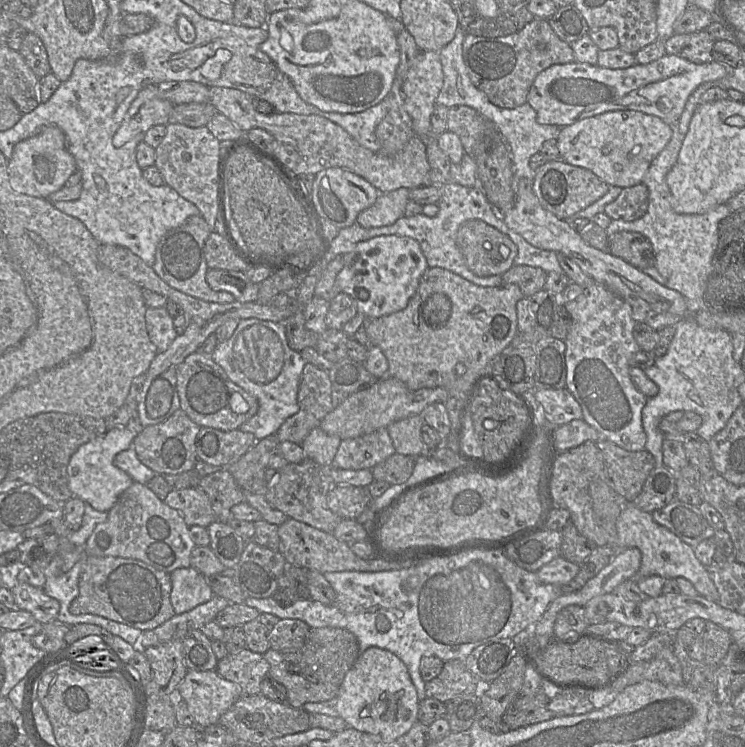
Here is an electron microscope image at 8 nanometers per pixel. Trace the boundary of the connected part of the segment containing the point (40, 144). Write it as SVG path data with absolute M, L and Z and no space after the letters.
M54 125L47 126L35 136L17 143L8 160L8 175L13 190L37 198L46 199L63 188L76 171L76 162L67 149L65 135Z

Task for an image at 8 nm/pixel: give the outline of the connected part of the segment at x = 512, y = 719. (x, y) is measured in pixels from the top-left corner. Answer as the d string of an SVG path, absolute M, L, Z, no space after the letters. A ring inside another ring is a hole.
M539 690L533 694L517 696L502 717L509 730L537 724L552 719L556 715L549 710L550 698Z

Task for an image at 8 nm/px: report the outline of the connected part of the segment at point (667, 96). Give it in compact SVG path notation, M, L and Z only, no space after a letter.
M666 54L648 64L609 69L574 61L555 64L535 78L527 102L537 113L537 122L564 127L613 110L635 110L654 115L669 125L676 122L689 96L705 82L726 77L729 69L718 62L694 63L679 54Z

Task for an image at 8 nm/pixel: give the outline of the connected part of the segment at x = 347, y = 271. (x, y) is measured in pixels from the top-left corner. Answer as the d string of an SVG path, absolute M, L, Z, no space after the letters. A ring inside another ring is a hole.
M398 235L377 236L358 242L350 251L343 254L343 268L337 275L336 285L339 292L350 295L356 301L358 313L367 319L375 319L405 309L428 267L421 247L415 239Z

